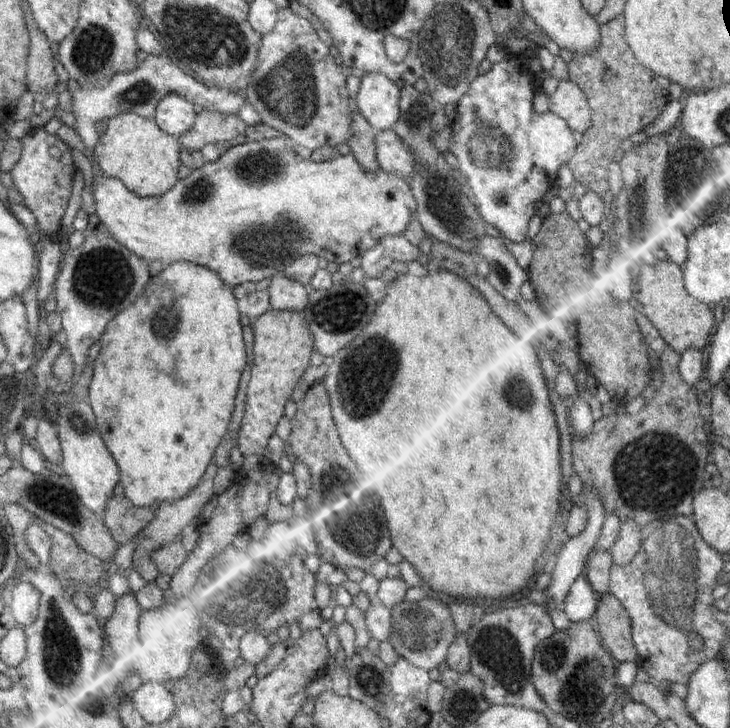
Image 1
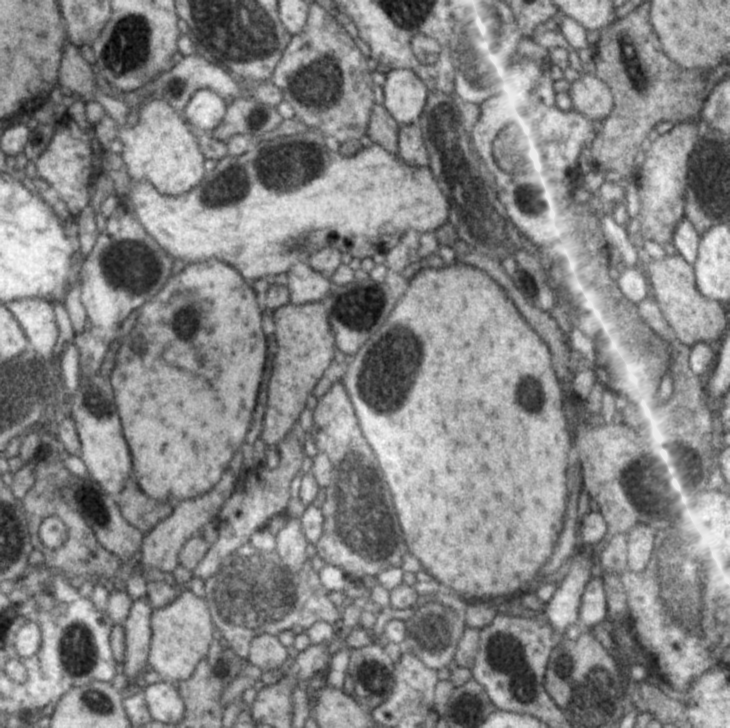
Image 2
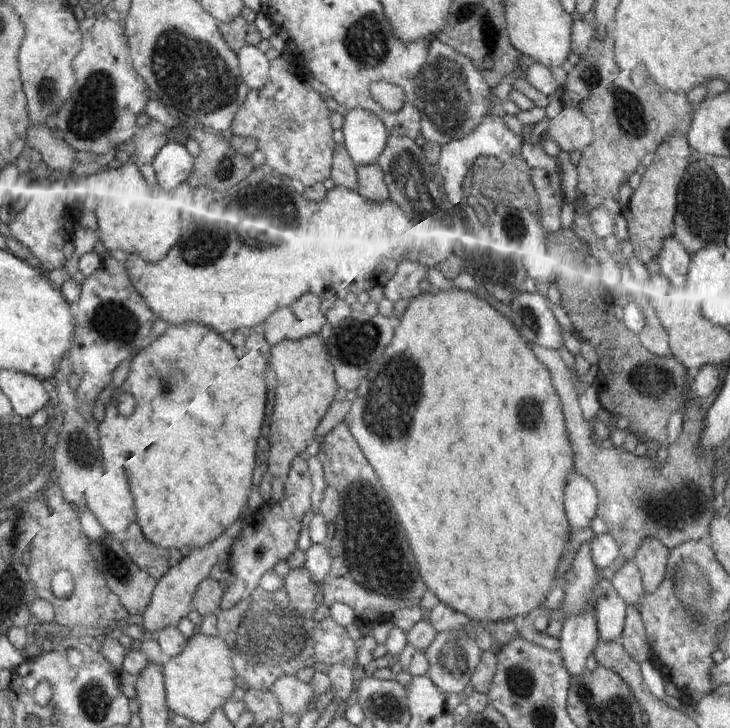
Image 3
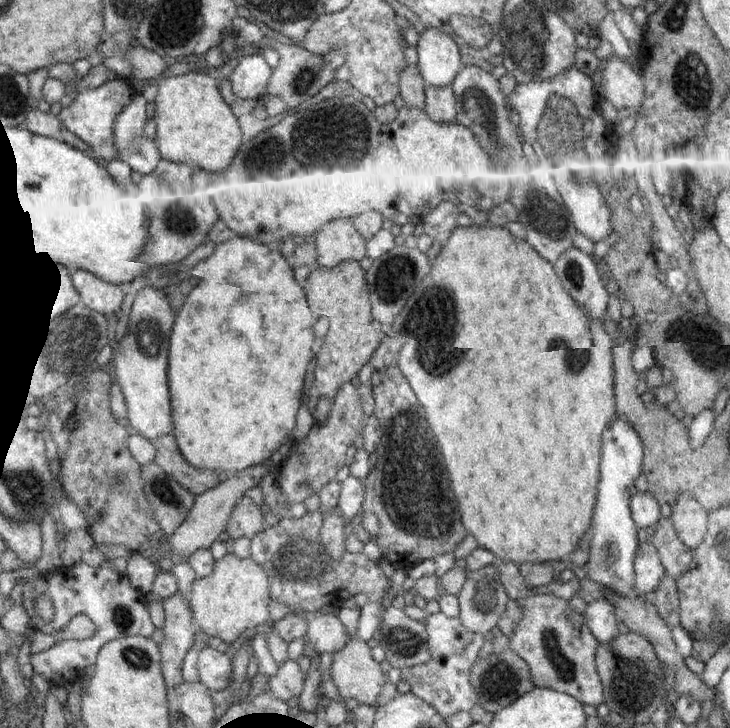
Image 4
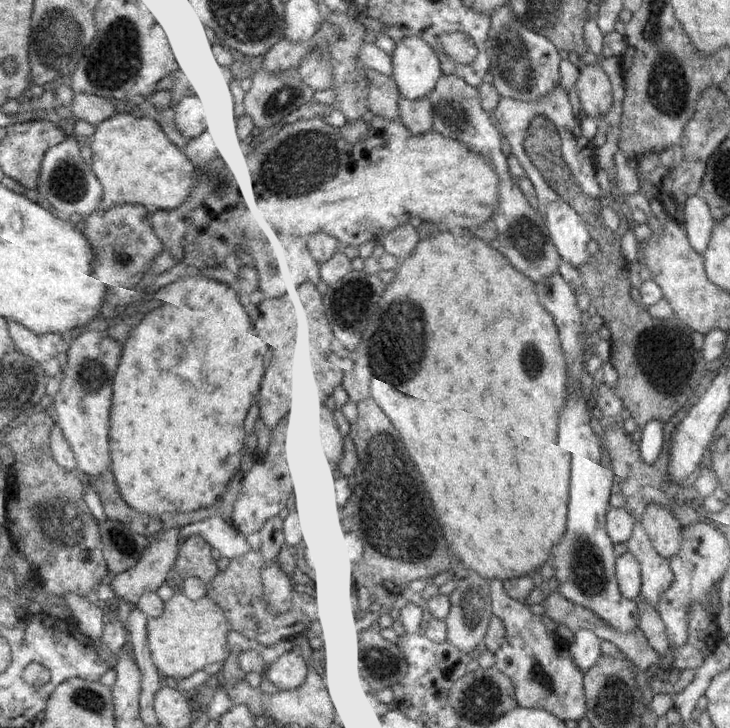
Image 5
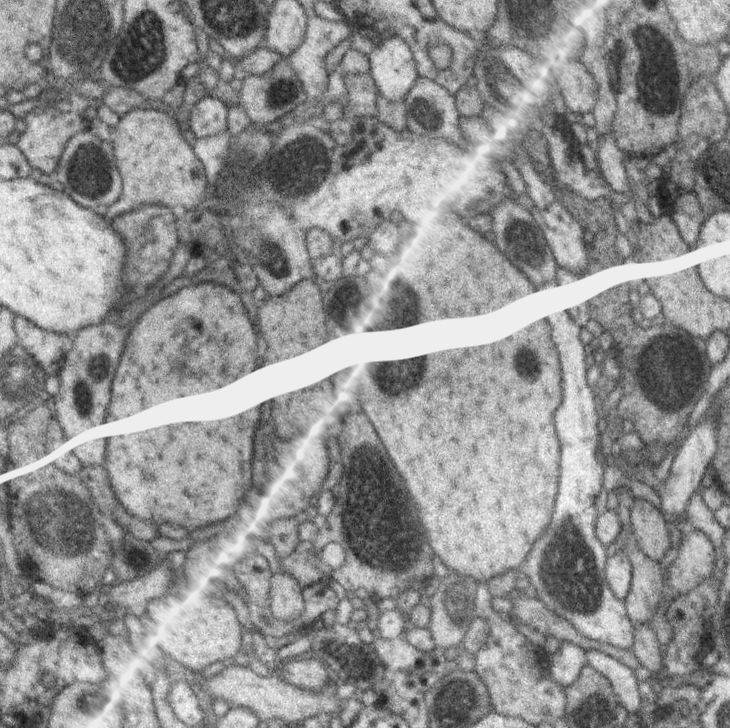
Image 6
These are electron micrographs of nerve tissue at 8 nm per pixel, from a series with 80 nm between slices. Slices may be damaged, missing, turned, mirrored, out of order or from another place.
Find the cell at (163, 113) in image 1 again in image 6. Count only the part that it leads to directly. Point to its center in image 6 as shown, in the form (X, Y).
(209, 117)

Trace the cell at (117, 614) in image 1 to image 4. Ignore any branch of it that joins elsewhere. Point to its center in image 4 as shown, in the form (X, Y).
(177, 628)

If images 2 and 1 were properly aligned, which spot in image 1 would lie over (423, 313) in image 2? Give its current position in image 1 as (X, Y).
(401, 316)

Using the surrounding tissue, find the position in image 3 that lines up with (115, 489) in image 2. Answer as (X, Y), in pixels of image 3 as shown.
(123, 536)

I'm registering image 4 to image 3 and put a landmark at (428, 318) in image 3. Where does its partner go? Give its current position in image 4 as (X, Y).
(469, 258)

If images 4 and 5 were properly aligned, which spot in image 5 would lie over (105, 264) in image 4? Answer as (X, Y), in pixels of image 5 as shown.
(37, 309)

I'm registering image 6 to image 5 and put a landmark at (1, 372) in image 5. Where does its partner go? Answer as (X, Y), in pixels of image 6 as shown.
(2, 365)

